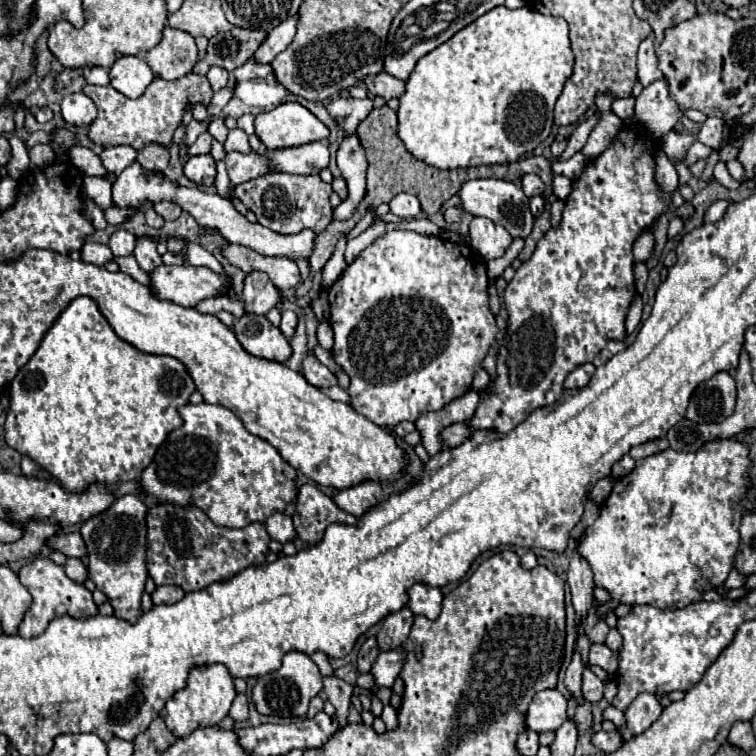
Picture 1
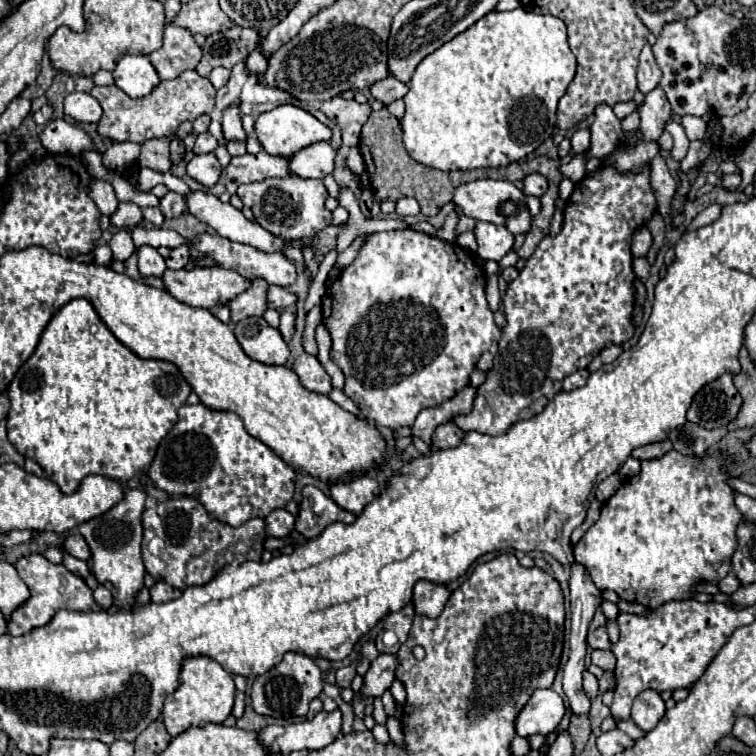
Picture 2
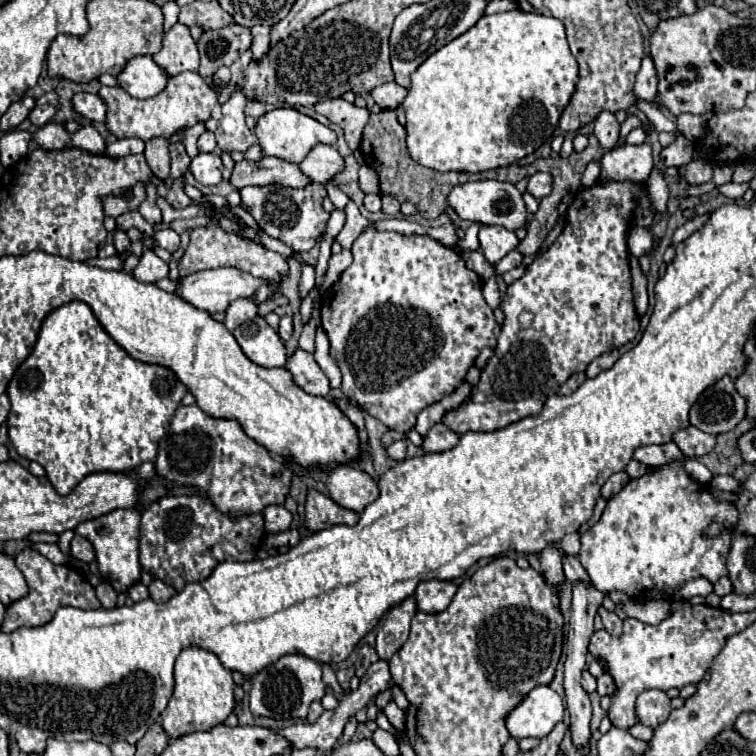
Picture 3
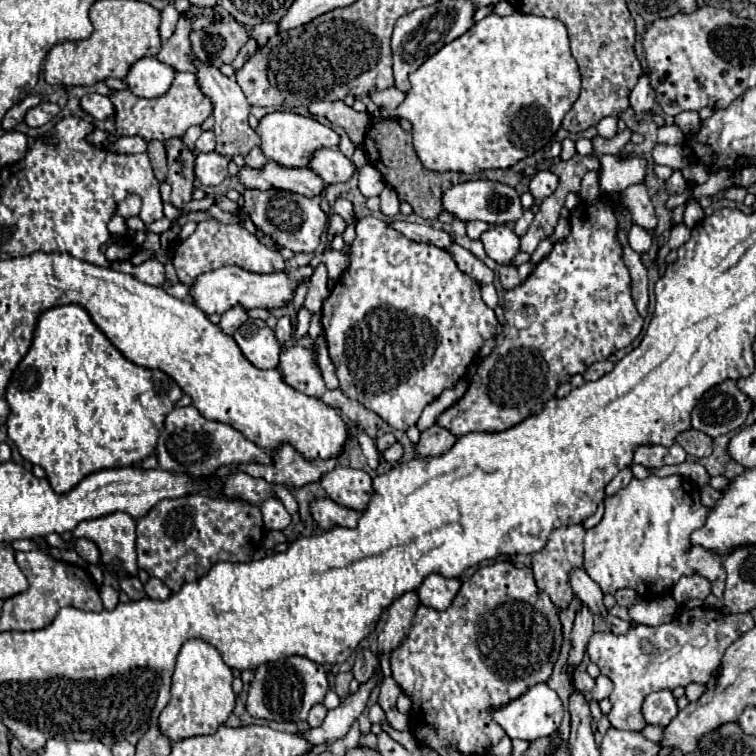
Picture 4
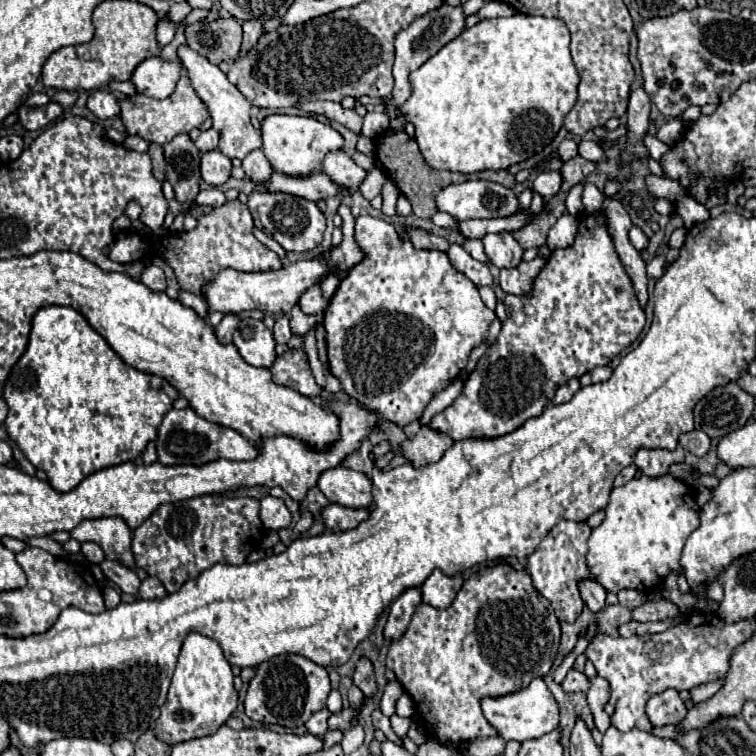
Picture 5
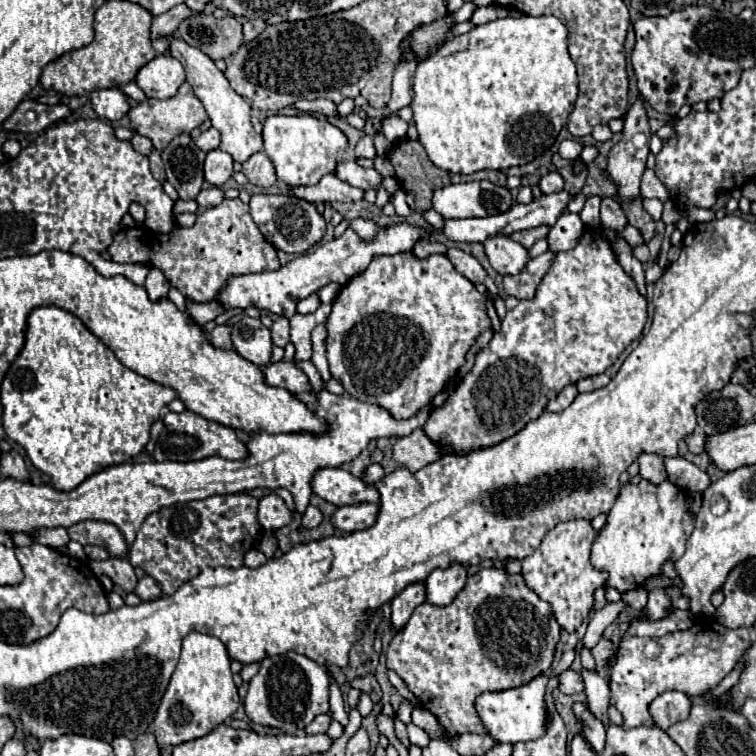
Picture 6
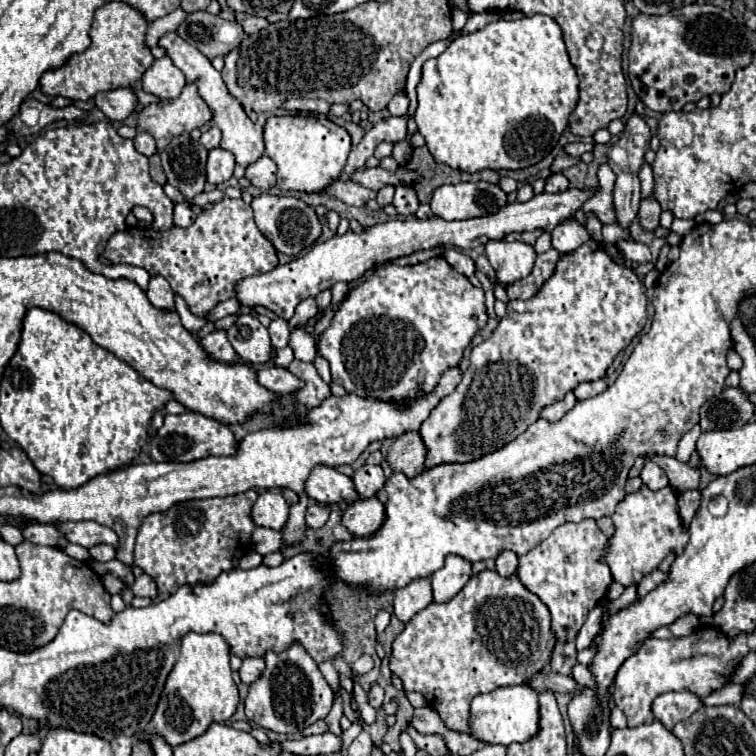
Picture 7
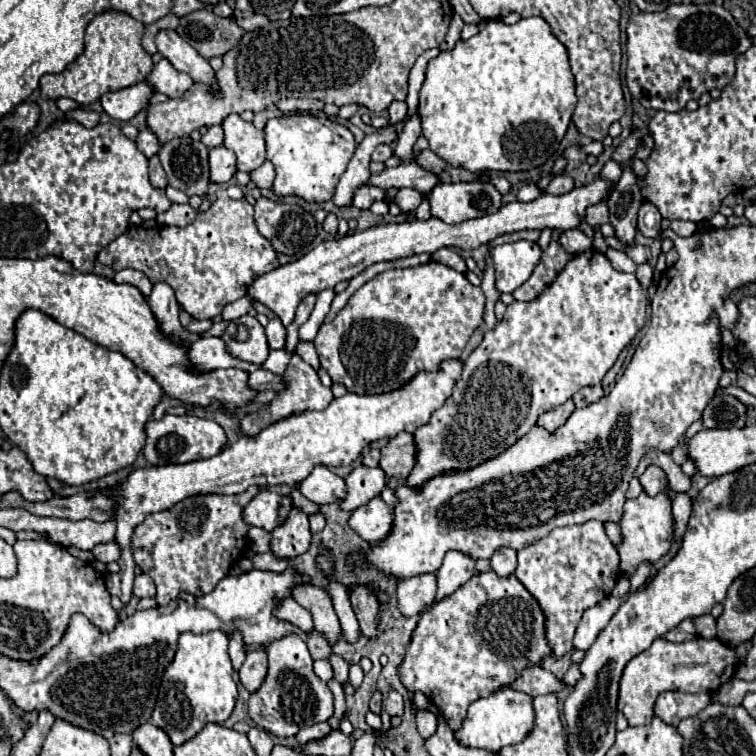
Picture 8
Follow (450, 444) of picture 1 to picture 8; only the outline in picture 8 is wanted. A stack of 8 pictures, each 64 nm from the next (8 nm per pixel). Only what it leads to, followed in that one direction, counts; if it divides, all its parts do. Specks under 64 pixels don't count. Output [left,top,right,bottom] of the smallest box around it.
[380,432,416,480]

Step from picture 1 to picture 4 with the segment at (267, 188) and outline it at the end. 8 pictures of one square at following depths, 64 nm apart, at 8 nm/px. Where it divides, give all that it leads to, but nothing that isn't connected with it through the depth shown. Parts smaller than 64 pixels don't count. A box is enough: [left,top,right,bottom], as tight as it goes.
[242,190,328,252]

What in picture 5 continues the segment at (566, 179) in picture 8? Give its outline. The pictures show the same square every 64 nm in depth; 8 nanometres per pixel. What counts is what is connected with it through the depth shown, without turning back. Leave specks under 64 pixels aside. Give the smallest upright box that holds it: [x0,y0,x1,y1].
[532,172,562,200]

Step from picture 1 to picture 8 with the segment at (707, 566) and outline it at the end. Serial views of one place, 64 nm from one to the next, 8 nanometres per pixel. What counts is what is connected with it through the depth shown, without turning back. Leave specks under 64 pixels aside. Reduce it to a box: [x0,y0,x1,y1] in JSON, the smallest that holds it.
[616,492,674,578]

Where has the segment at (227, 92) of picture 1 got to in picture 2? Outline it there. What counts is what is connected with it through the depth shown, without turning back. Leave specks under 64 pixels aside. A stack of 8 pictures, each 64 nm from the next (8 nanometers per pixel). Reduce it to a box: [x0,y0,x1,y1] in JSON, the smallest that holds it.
[216,62,248,110]

